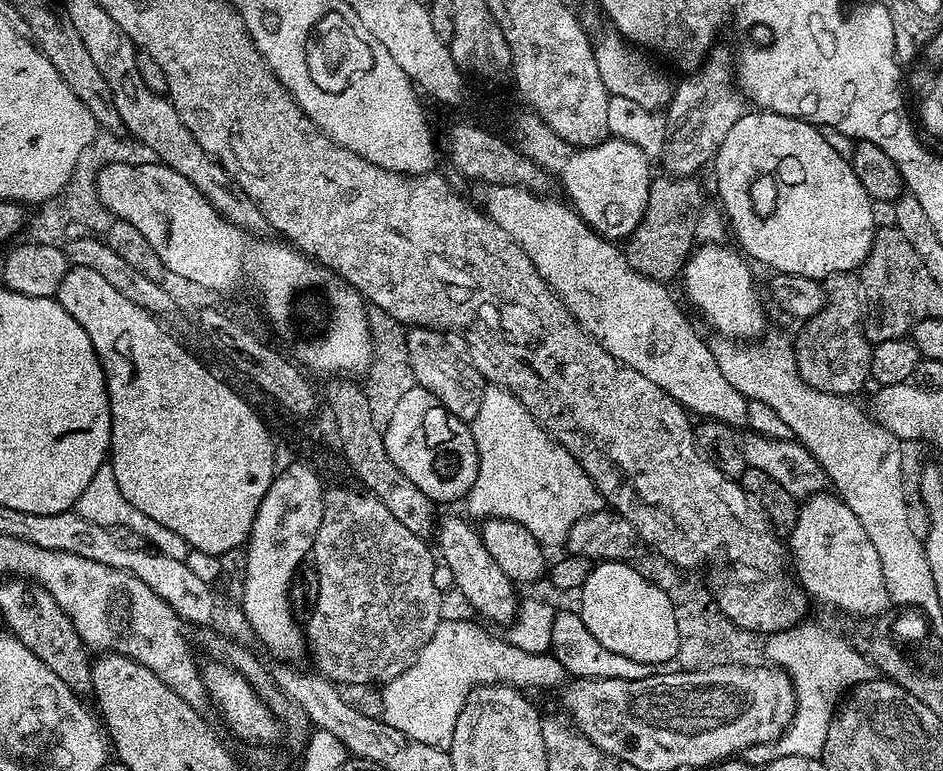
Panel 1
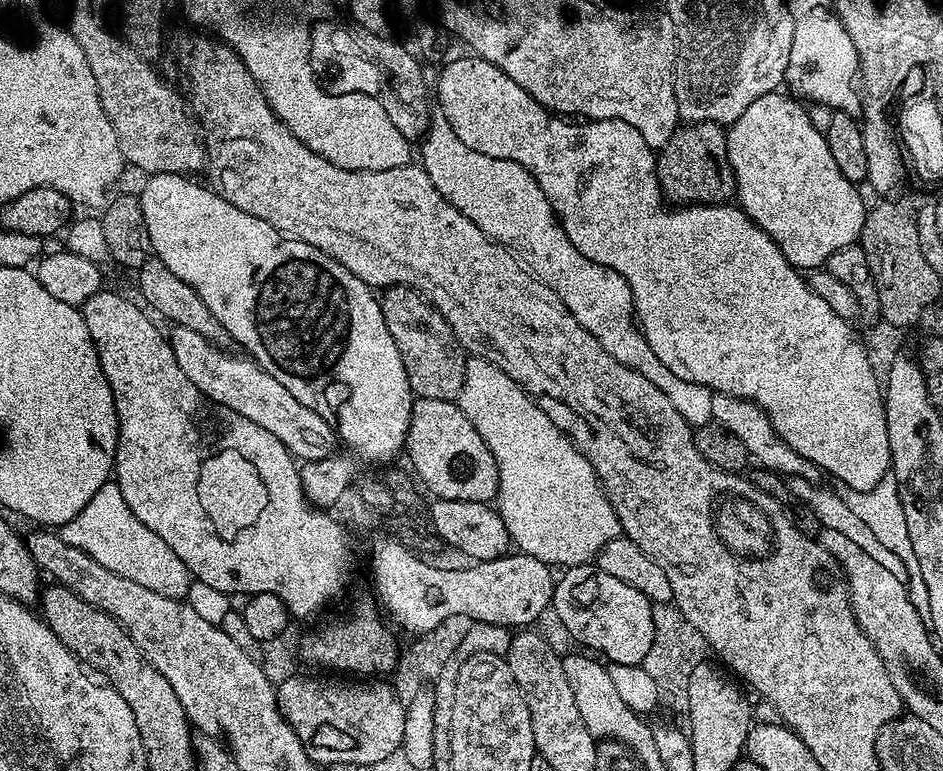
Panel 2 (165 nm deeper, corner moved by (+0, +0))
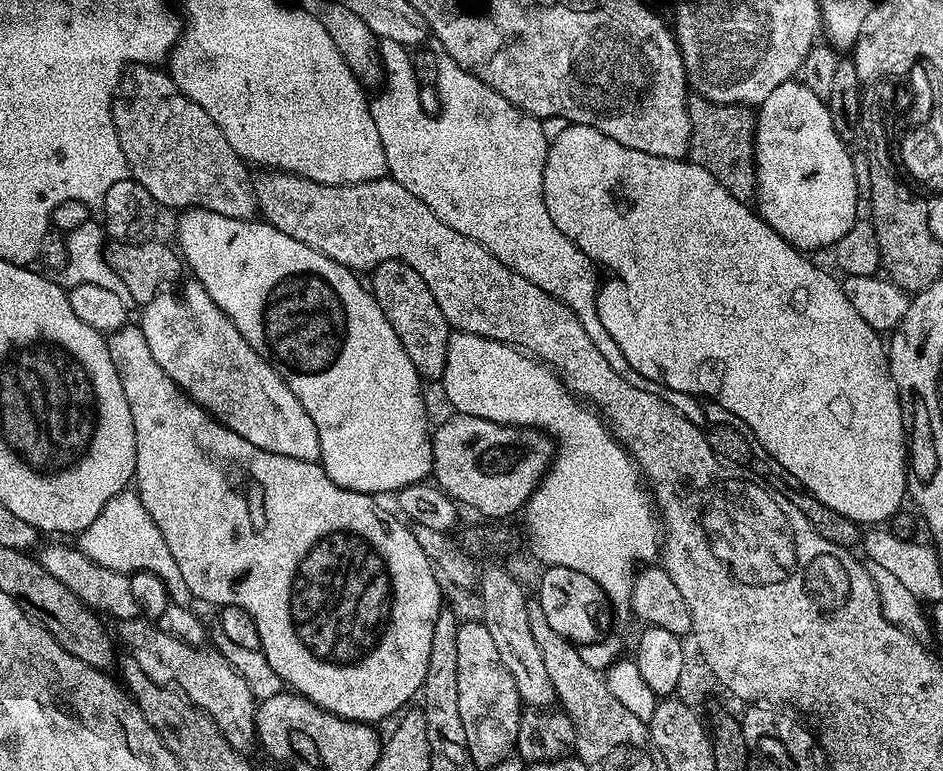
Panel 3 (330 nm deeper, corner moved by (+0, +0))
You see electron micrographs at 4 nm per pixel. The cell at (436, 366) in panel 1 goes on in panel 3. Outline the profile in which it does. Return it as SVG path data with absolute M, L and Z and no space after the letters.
M401 260L382 262L377 268L371 269L370 276L372 276L370 291L375 296L378 306L382 306L382 314L386 314L386 322L390 322L390 326L394 326L394 334L398 334L398 342L402 342L406 354L410 354L410 362L414 362L414 370L425 381L439 381L443 377L446 366L450 325L442 314L442 306L438 306L438 302L434 302L434 294L430 294L430 286L426 286L426 282L422 282L422 274L418 274L418 270L414 270Z

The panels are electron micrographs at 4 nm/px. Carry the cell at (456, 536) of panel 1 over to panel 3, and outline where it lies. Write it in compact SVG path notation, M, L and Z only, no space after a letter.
M195 278L189 279L180 296L161 294L139 312L138 326L150 346L150 354L154 354L154 362L170 374L195 404L203 406L234 434L270 454L319 461L320 443L314 418L302 410L294 390L242 338L238 326L230 322Z

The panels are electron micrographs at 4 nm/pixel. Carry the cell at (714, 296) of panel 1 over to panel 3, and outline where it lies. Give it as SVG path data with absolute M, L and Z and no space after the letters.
M569 123L561 128L564 129L557 136L553 135L548 145L544 199L548 201L554 226L558 226L558 230L562 230L562 234L570 238L578 250L582 250L582 254L586 254L601 269L609 268L624 283L624 292L632 307L632 328L637 340L646 343L642 356L631 359L632 368L670 390L682 390L691 396L717 403L722 413L743 425L753 441L764 447L769 461L782 466L789 477L792 475L800 483L797 485L803 491L830 506L830 510L838 510L838 514L861 526L880 526L891 521L901 511L900 503L908 496L908 436L904 433L902 406L890 374L885 341L881 333L873 330L854 311L854 306L850 306L850 298L846 298L841 281L835 280L814 261L807 260L804 257L807 255L779 236L761 218L759 211L752 209L751 212L749 205L734 198L734 194L730 194L730 190L726 190L726 186L722 186L710 170L702 170L702 166L693 164L691 159L671 160L646 154L642 150L630 150L630 146L614 142L614 138L602 134L602 130L594 130L594 126Z

